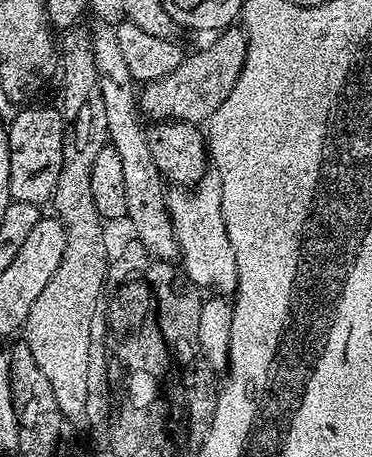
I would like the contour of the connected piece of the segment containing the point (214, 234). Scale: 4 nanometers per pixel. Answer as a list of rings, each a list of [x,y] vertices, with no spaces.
[[[208,169],[207,175],[194,188],[167,190],[167,211],[177,236],[181,253],[181,269],[196,287],[212,286],[219,296],[231,296],[239,289],[237,284],[237,256],[229,244],[229,232],[223,215],[223,193],[219,171]]]

